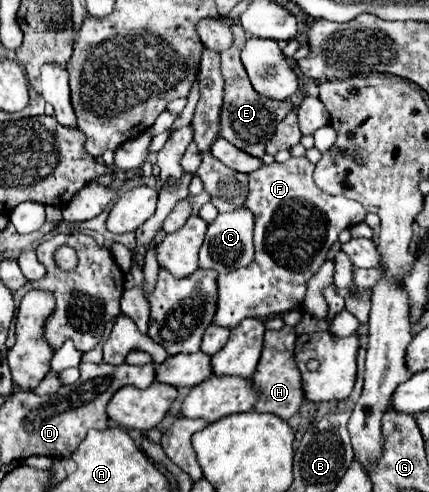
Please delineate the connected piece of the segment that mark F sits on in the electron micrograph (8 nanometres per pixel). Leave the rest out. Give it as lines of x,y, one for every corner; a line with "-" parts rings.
301,156
301,158
289,158
285,164
273,162
269,166
261,166
255,172
249,172
247,176
249,192
245,198
245,206
255,216
255,234
253,234
255,256
249,266
217,276
219,296
217,296
217,312
213,320
215,326
235,328
243,318
281,316
289,310
301,308
305,296
305,284
325,262
327,250
337,240
339,232
351,228
353,224
359,224
365,218
365,208
359,202
321,192
313,182
313,168
315,166
305,156

